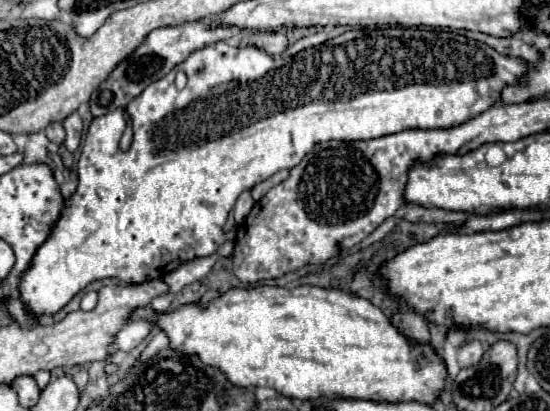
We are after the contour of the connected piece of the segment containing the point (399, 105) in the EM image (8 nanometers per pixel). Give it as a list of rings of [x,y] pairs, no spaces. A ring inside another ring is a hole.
[[[359,28],[359,30],[345,32],[341,36],[335,36],[319,46],[301,50],[295,56],[269,56],[269,54],[261,52],[259,48],[253,48],[253,46],[251,48],[233,48],[227,42],[213,42],[205,48],[199,48],[199,50],[191,52],[181,64],[177,64],[159,82],[151,82],[151,86],[147,86],[137,98],[133,98],[127,104],[127,112],[133,120],[133,142],[127,152],[123,152],[119,148],[119,140],[125,130],[125,110],[113,110],[111,114],[93,118],[93,122],[87,130],[87,136],[85,136],[85,144],[81,148],[79,162],[77,162],[77,176],[79,176],[77,190],[73,192],[71,198],[65,200],[63,214],[57,218],[55,226],[51,228],[47,242],[43,242],[43,246],[39,246],[39,250],[35,252],[35,258],[31,260],[31,266],[21,274],[19,300],[29,310],[29,314],[33,314],[37,320],[41,320],[45,316],[53,316],[55,312],[59,312],[79,290],[83,290],[87,284],[91,284],[95,280],[113,276],[113,278],[121,278],[127,284],[141,284],[147,280],[161,278],[163,274],[167,274],[169,270],[177,268],[179,264],[183,264],[187,260],[211,256],[217,250],[217,246],[228,240],[233,241],[236,237],[236,229],[225,232],[223,226],[225,226],[227,216],[233,210],[239,194],[243,190],[253,188],[255,184],[263,182],[265,178],[273,176],[275,172],[279,172],[283,168],[291,170],[293,166],[297,166],[303,160],[305,154],[309,154],[313,150],[315,144],[327,142],[327,140],[345,140],[345,142],[371,140],[371,138],[381,138],[381,136],[395,134],[395,132],[409,130],[409,128],[411,130],[413,128],[417,128],[417,130],[455,128],[455,126],[483,114],[495,102],[499,102],[501,90],[507,86],[519,84],[519,80],[527,74],[527,68],[529,68],[529,64],[525,60],[503,56],[483,42],[475,42],[475,40],[469,40],[461,34],[453,34],[447,30],[427,30],[427,28],[385,28],[385,30],[383,28],[373,28],[373,30]],[[179,70],[187,72],[187,86],[183,90],[175,88],[175,74]]]

